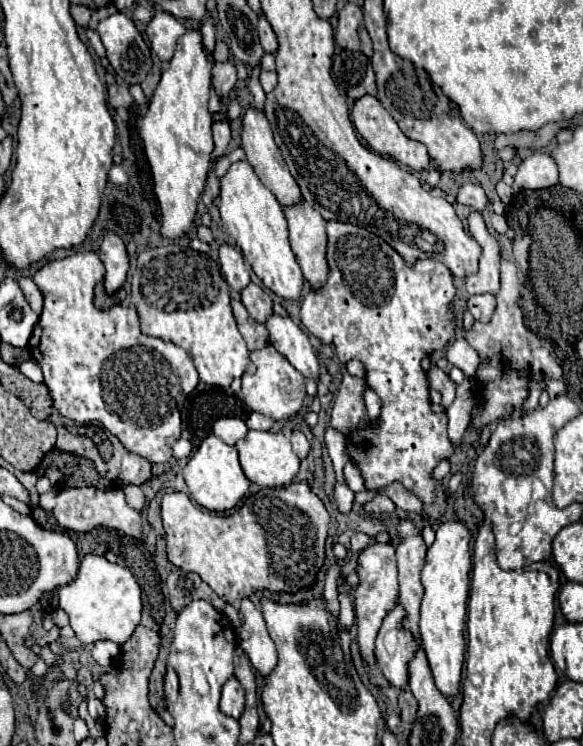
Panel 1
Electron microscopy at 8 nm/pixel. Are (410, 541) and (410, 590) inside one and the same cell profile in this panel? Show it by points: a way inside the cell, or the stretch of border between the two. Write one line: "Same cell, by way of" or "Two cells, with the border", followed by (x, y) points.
Same cell, by way of (412, 564), (406, 572)

